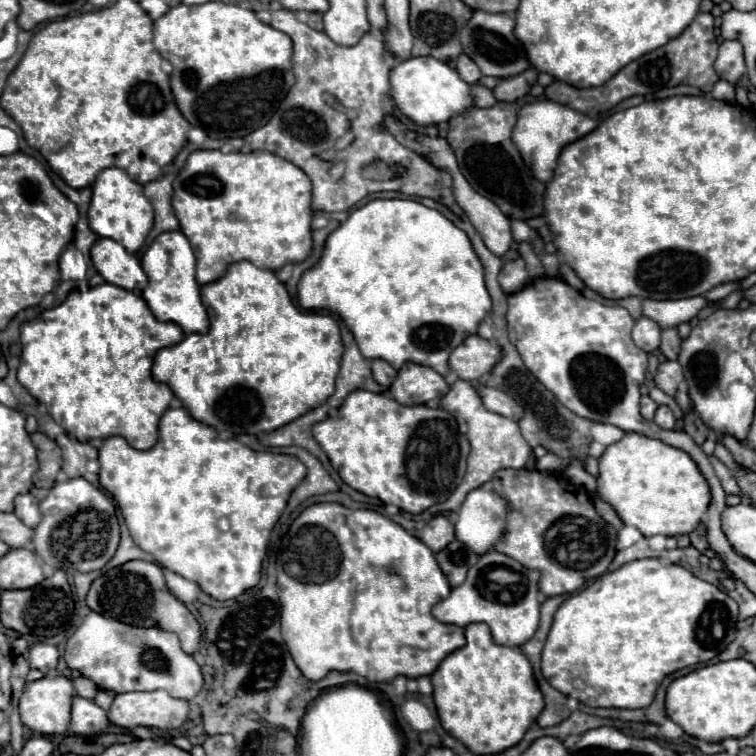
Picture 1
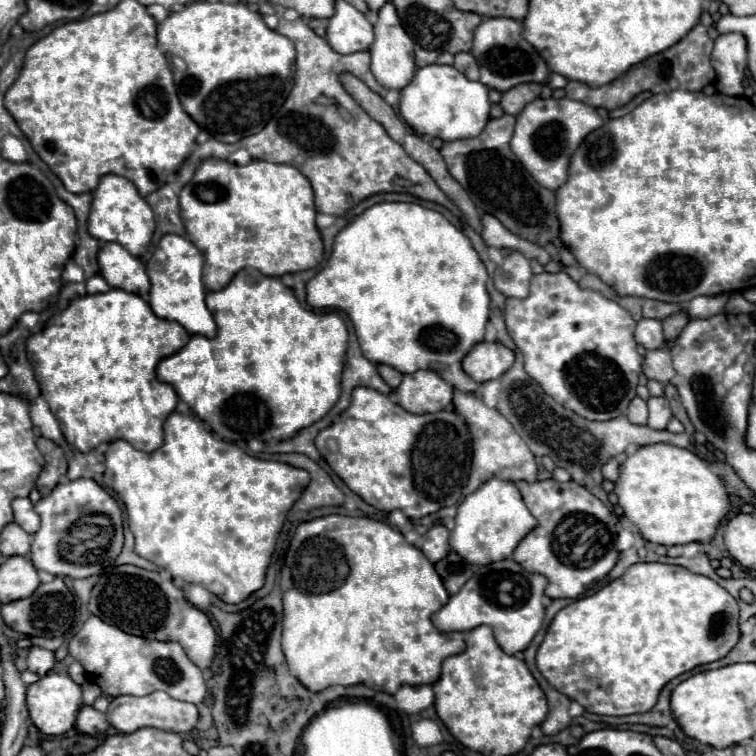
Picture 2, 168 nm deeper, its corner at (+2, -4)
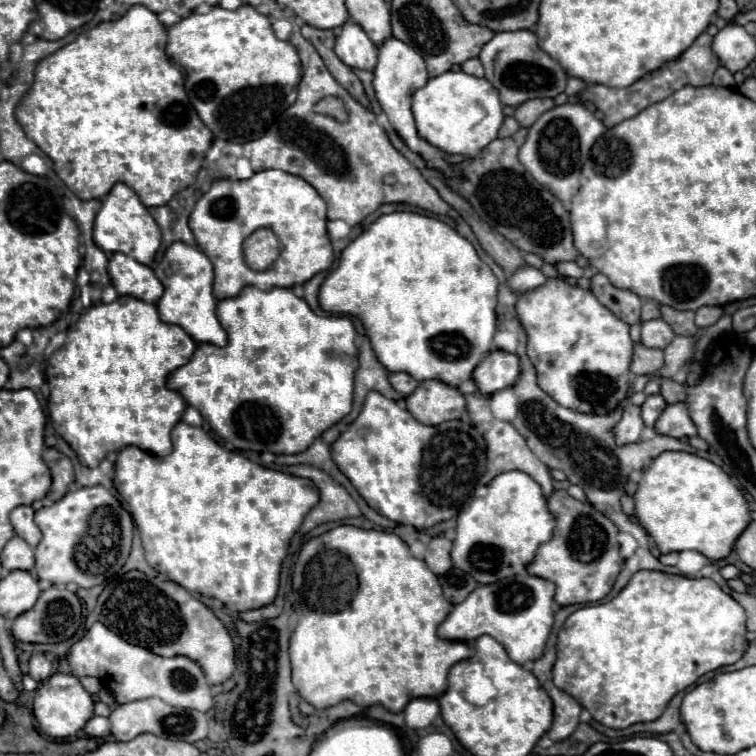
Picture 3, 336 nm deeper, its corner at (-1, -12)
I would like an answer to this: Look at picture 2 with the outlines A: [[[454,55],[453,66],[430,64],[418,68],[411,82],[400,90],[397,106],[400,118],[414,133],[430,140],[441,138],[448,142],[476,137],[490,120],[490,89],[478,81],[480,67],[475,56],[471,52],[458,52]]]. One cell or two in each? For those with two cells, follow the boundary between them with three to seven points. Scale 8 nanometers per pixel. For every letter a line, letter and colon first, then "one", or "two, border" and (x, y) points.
A: two, border (453, 65), (468, 79), (477, 81)

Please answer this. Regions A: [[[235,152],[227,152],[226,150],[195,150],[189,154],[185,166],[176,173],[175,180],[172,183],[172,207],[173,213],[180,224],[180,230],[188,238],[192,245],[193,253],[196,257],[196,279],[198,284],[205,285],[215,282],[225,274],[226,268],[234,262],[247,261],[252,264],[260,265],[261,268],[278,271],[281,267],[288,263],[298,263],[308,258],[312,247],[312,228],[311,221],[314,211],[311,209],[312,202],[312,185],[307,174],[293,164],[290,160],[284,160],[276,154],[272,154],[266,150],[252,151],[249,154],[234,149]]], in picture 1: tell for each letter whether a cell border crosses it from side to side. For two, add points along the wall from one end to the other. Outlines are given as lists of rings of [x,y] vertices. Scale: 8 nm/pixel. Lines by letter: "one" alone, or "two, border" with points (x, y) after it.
A: one

